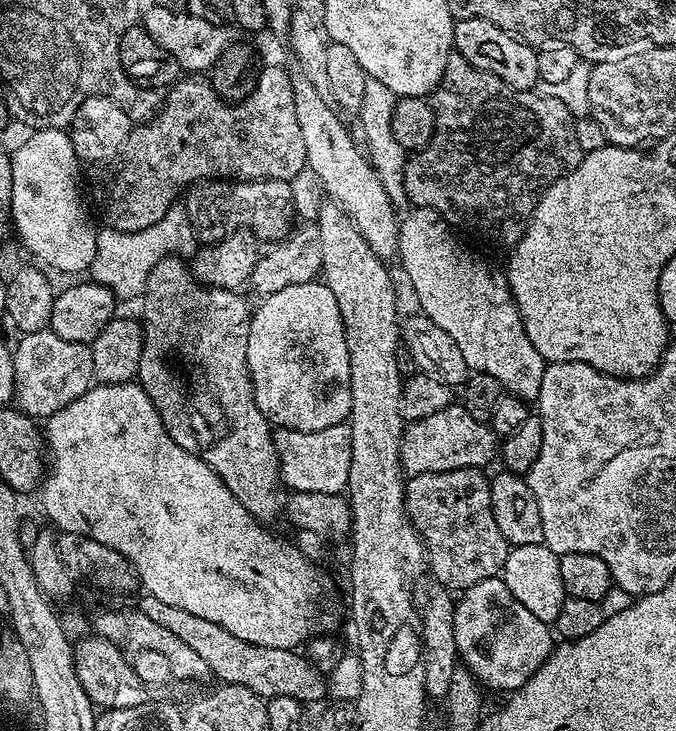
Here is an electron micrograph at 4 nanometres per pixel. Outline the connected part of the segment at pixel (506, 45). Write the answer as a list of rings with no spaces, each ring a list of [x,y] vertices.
[[[482,18],[456,20],[452,25],[452,47],[455,52],[462,54],[462,58],[466,58],[466,62],[470,62],[470,66],[502,78],[502,82],[520,92],[535,89],[540,80],[536,48],[494,26],[494,22],[486,22]]]

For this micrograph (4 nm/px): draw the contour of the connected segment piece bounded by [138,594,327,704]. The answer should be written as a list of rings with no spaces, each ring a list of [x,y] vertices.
[[[147,594],[141,596],[139,612],[146,614],[146,618],[153,622],[158,622],[158,626],[166,626],[170,634],[186,642],[186,646],[190,646],[190,650],[197,652],[202,662],[206,662],[209,673],[213,677],[216,675],[220,684],[246,686],[265,700],[292,697],[301,704],[307,704],[327,697],[327,681],[307,655],[291,648],[255,646],[242,638],[234,638],[230,630],[214,622],[206,622],[206,618],[198,618],[198,614],[190,614],[190,610],[182,610],[170,602],[161,602]]]

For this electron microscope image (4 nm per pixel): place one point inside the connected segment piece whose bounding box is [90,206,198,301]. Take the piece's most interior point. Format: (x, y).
(122, 260)

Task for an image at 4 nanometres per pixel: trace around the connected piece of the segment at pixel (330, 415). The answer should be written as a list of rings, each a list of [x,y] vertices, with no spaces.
[[[323,282],[286,286],[286,290],[278,290],[274,294],[263,297],[252,313],[250,322],[250,342],[248,343],[248,373],[252,376],[254,398],[258,402],[258,410],[267,418],[269,425],[276,428],[293,428],[296,431],[316,431],[335,424],[345,423],[351,417],[350,406],[350,354],[346,346],[346,334],[342,326],[342,314],[338,314],[338,302],[334,302],[334,294],[330,294],[328,285]]]

